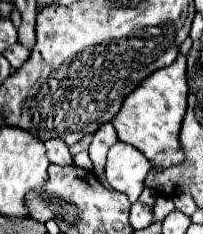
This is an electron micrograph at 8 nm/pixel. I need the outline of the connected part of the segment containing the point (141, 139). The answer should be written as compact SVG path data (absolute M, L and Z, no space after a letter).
M178 55L176 63L152 73L148 79L144 79L144 83L140 83L140 87L136 87L136 91L124 99L122 109L112 119L118 139L142 151L152 165L170 167L180 163L182 151L178 133L186 111L186 93L186 57Z

